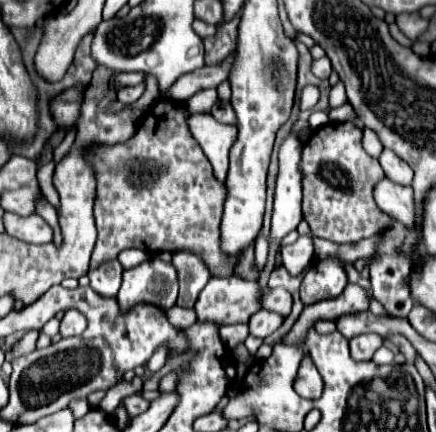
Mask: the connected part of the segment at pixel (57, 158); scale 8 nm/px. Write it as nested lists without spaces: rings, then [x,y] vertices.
[[[75,125],[71,126],[66,130],[65,137],[60,145],[53,152],[53,160],[55,163],[59,163],[64,156],[70,151],[76,137],[76,127]]]

